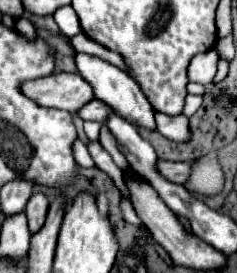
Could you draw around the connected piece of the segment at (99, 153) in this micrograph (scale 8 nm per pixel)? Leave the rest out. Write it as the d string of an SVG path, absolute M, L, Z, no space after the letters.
M90 140L90 142L88 142L88 152L90 152L90 156L94 158L94 164L96 164L98 168L102 168L104 172L108 172L108 174L110 174L110 178L114 180L116 188L118 188L118 190L122 188L122 190L124 190L124 194L128 196L126 184L124 184L124 180L122 180L122 170L112 162L110 154L102 148L102 144L100 144L98 140Z

